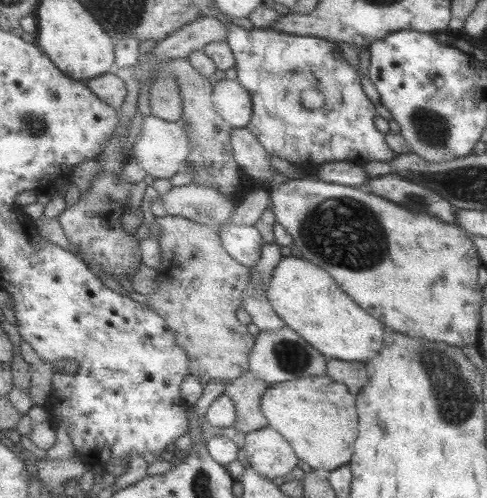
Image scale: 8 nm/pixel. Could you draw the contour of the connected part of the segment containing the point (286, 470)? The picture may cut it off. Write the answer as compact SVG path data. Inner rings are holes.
M271 426L245 434L243 448L251 466L271 480L291 475L300 459L291 442Z

